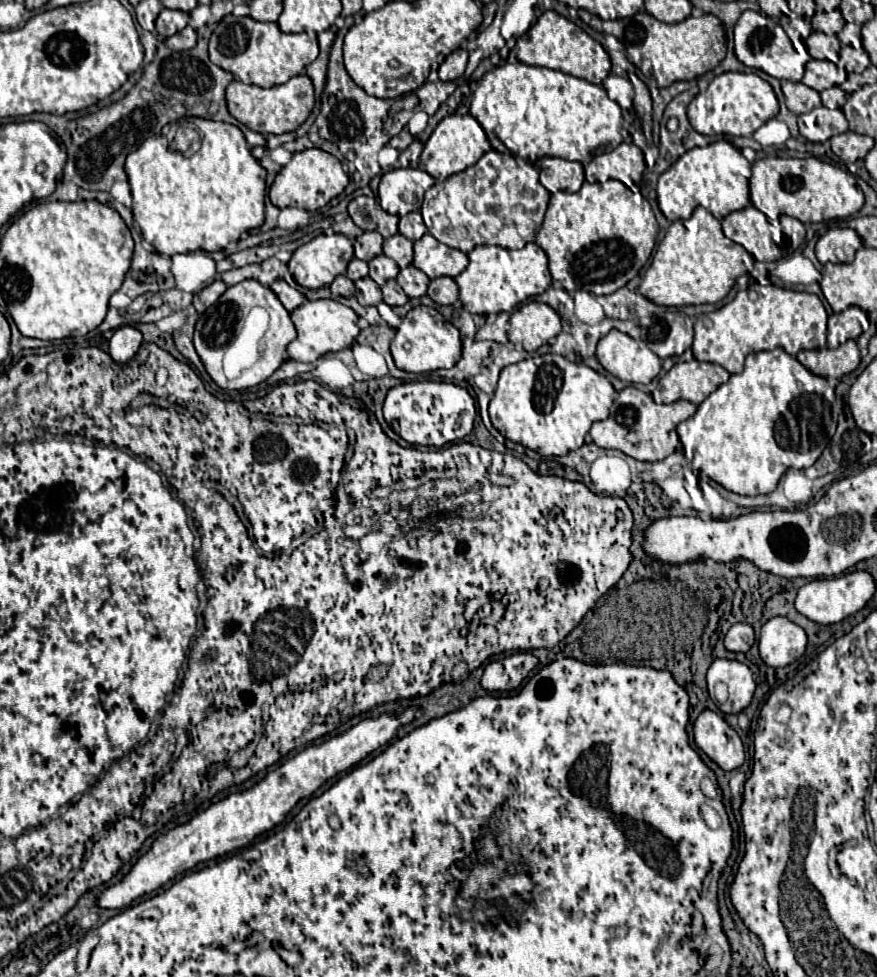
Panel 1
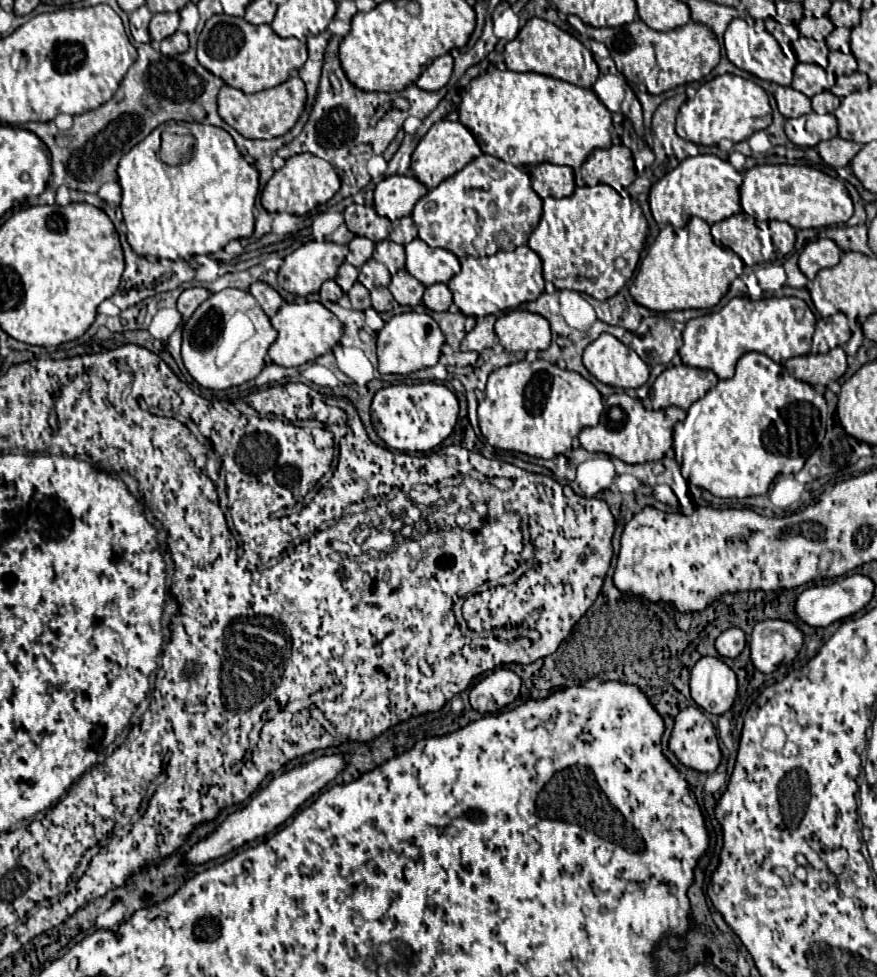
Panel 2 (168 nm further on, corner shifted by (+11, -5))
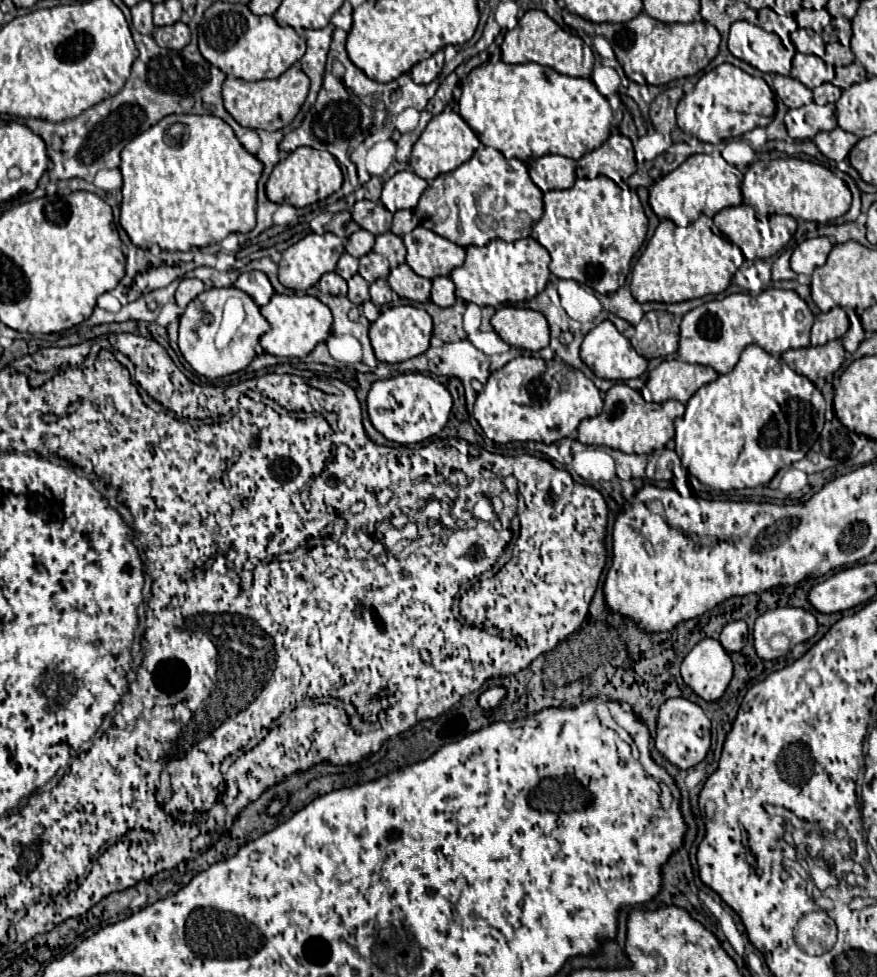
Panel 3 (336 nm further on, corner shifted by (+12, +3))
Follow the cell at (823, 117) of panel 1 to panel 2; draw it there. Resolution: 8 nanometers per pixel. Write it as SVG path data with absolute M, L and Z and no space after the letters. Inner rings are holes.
M809 112L809 114L803 114L801 118L787 120L785 132L795 146L813 148L821 140L831 140L837 136L837 120L833 114L821 116L817 112Z

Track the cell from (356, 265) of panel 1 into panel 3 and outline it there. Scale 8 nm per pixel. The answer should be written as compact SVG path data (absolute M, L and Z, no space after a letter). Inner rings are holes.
M342 254L342 258L338 260L338 266L336 266L336 274L340 274L344 280L352 278L354 274L358 272L358 258L350 256L350 254Z

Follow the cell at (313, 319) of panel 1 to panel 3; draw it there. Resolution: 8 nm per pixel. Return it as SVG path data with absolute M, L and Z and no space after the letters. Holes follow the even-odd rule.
M274 294L272 300L260 308L262 316L270 322L270 332L260 338L260 346L264 352L272 356L286 356L286 358L304 358L314 350L318 342L324 342L332 330L332 314L314 296L298 296L298 294Z

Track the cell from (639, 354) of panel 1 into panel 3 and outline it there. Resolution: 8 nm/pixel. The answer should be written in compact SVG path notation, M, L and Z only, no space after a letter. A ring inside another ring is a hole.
M608 320L592 328L582 342L582 360L598 376L608 380L630 380L646 372L646 358L640 356L628 338Z

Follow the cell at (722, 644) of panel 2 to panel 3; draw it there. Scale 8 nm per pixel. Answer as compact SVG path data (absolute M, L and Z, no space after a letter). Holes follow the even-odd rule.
M738 620L738 622L730 622L726 624L726 628L720 634L720 644L728 650L728 652L738 652L744 648L748 638L748 626L746 622Z

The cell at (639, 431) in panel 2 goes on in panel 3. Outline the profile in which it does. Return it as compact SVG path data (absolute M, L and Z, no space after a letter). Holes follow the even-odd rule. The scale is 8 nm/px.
M614 384L606 392L602 414L580 422L578 440L586 446L608 446L626 454L650 454L654 450L662 450L666 442L674 438L674 420L682 414L684 404L678 400L648 404L638 390L632 390L626 384Z

